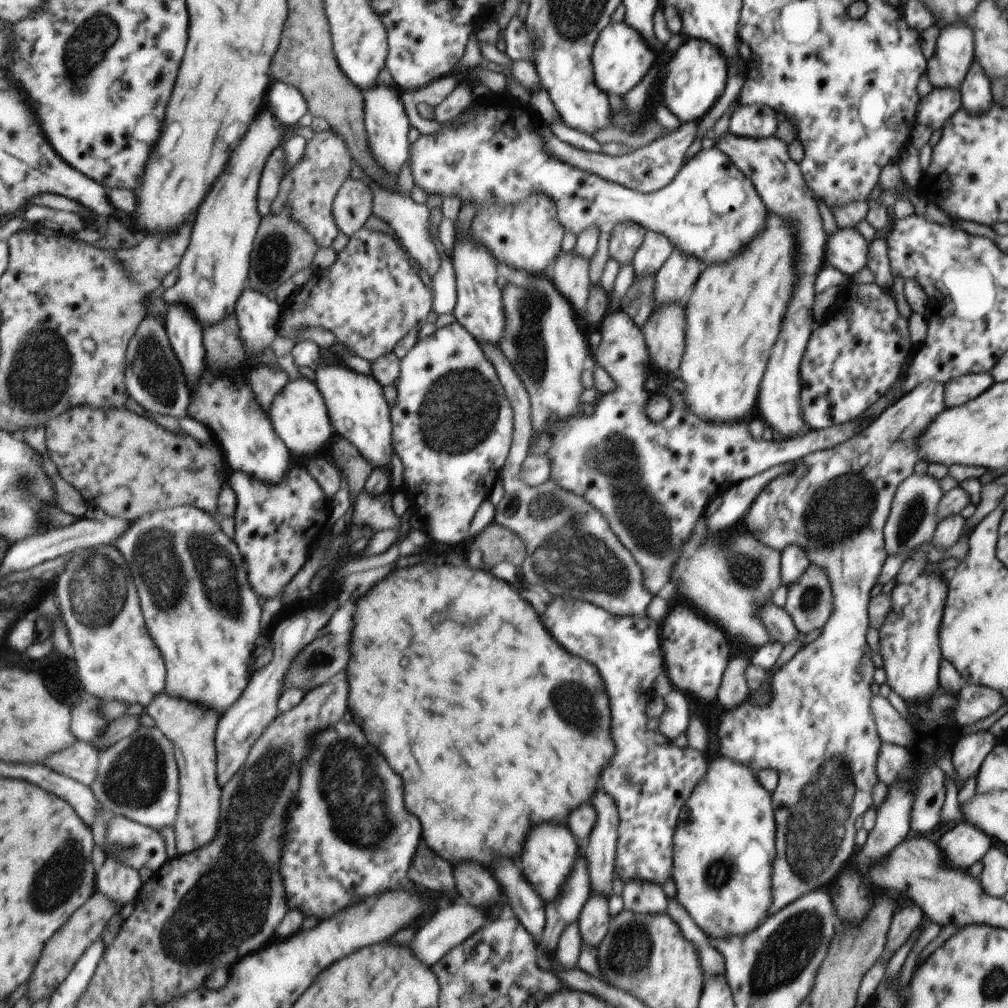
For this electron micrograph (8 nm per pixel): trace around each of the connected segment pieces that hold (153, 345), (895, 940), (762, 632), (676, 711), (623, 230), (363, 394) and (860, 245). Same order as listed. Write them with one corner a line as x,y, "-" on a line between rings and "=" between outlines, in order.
147,316
141,322
137,336
133,336
133,344
128,346
127,357
126,389
143,409
173,416
175,419
188,416
191,390
189,390
182,364
167,338
167,332
161,320
157,320
155,316
=
903,908
897,912
897,920
893,920
893,928
889,928
888,938
885,939
881,953
883,962
888,961
891,955
909,938
909,934
919,926
921,922
921,910
919,908
=
703,519
694,528
695,535
692,532
680,551
681,564
677,564
677,576
673,576
673,580
677,580
676,592
707,616
707,620
731,632
733,638
751,650
767,642
772,644
763,621
754,612
782,584
781,552
751,538
739,525
717,537
706,536
=
672,687
671,692
667,692
663,700
665,700
665,710
659,716
655,732
659,730
661,736
669,736
669,740
673,740
685,732
687,722
689,722
687,696
677,688
=
622,222
616,224
608,240
608,256
614,258
620,265
630,263
643,240
645,229
638,224
=
329,351
328,354
320,356
313,371
316,385
328,403
328,411
337,436
353,443
358,453
369,461
373,468
389,468
389,457
392,451
392,421
390,408
381,393
381,384
370,374
353,371
347,364
338,360
337,355
=
837,229
825,241
823,264
833,267
846,276
855,274
867,264
867,242
857,229

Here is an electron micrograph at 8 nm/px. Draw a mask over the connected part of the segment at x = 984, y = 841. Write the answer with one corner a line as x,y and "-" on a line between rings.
965,822
951,827
937,842
949,868
969,868
987,854
989,847
990,838

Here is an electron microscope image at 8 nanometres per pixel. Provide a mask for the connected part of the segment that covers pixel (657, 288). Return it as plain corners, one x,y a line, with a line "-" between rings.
672,247
671,254
654,274
652,310
659,304
667,304
667,302
685,304
687,290
693,288
699,272
701,272
699,266
701,266
701,262
697,258
693,258
691,255
685,256

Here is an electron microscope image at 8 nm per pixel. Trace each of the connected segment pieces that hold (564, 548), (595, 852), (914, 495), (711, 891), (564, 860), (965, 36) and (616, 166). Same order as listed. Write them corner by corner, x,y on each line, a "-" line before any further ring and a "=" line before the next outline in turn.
493,343
479,345
495,366
515,413
513,440
501,471
504,494
495,507
493,522
516,533
527,547
527,558
519,567
519,576
543,586
553,597
576,595
577,600
589,601
617,616
646,615
645,607
652,594
643,585
640,565
607,528
605,518
593,510
588,501
557,488
551,479
534,487
520,479
519,469
529,452
528,444
532,438
528,394
500,348
=
601,788
593,794
591,806
595,808
595,822
587,838
587,868
593,892
611,892
614,853
616,852
618,812
611,795
=
913,472
897,485
882,528
883,548
887,555
903,554
921,544
932,545
933,533
938,523
936,510
944,495
937,481
926,472
=
716,754
708,762
708,772
699,784
695,786
695,790
689,795
689,804
685,804
685,812
681,812
681,826
677,825
677,836
672,836
672,863
673,863
673,879
676,893
674,896
684,906
684,909
692,916
693,922
709,936
731,936
731,934
747,934
751,932
759,922
765,919
765,910
769,906
771,900
771,860
775,856
773,850
773,838
775,836
774,818
771,816
771,802
769,802
769,794
765,792
763,786
759,786
759,780
755,774
755,770
750,769
747,765
741,764
739,761
733,762
730,758
721,754
=
541,822
537,826
533,826
533,832
529,832
529,836
525,836
525,848
521,848
521,872
527,878
527,882
537,884
539,888
539,896
543,900
553,898
557,892
557,884
561,884
571,868
571,860
575,854
577,846
571,838
571,834
567,832
565,826
561,824
549,824
549,822
=
952,22
939,28
934,53
929,57
926,75
932,87
959,88
973,58
971,28
=
695,121
680,123
673,132
661,135
648,145
629,150
629,154
623,154
623,156
617,156
617,158
609,158
609,156
603,156
603,154
589,154
585,150
573,148
573,146
561,142
559,138
555,138
547,126
541,128
539,136
545,140
545,150
551,156
555,156
557,160
561,160
568,165
573,164
573,167
584,169
585,172
593,172
593,174
601,176
603,180
613,180
613,182
617,182
625,188
645,194
667,186
679,174
683,164
683,154
685,154
689,144
697,138
697,131
699,131
699,128

